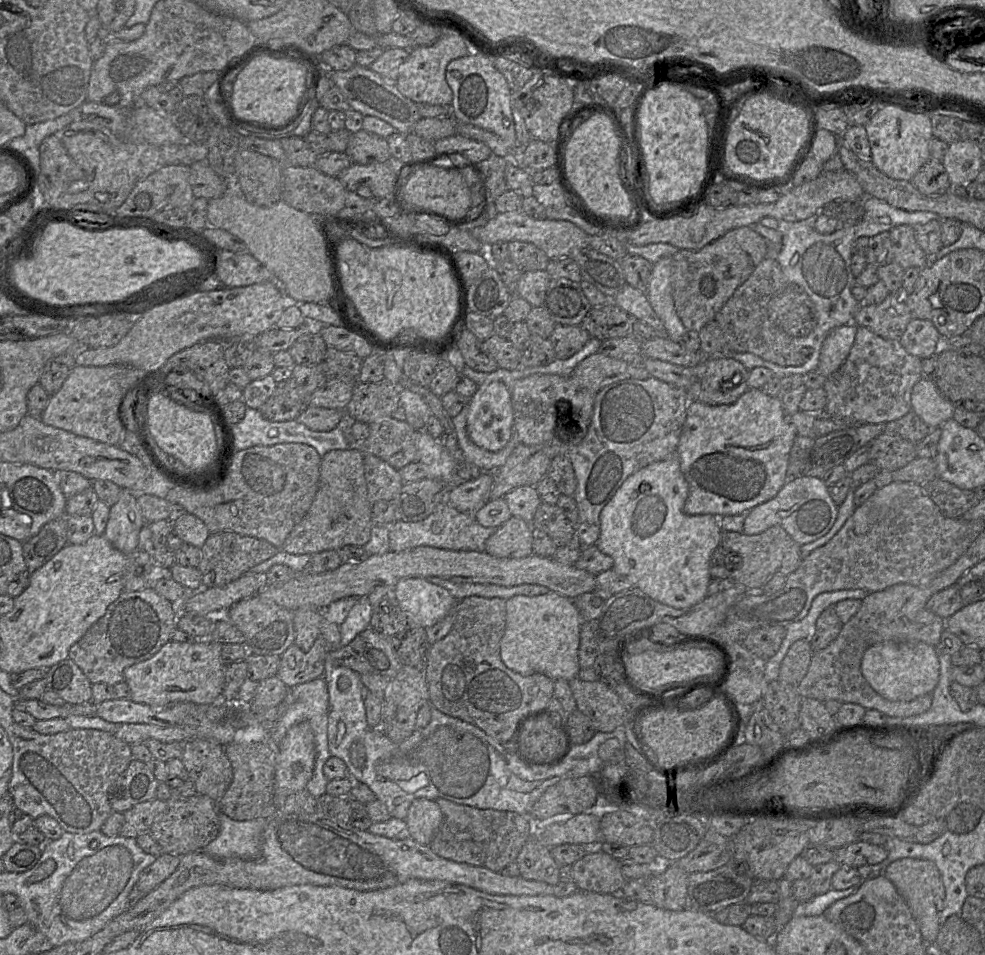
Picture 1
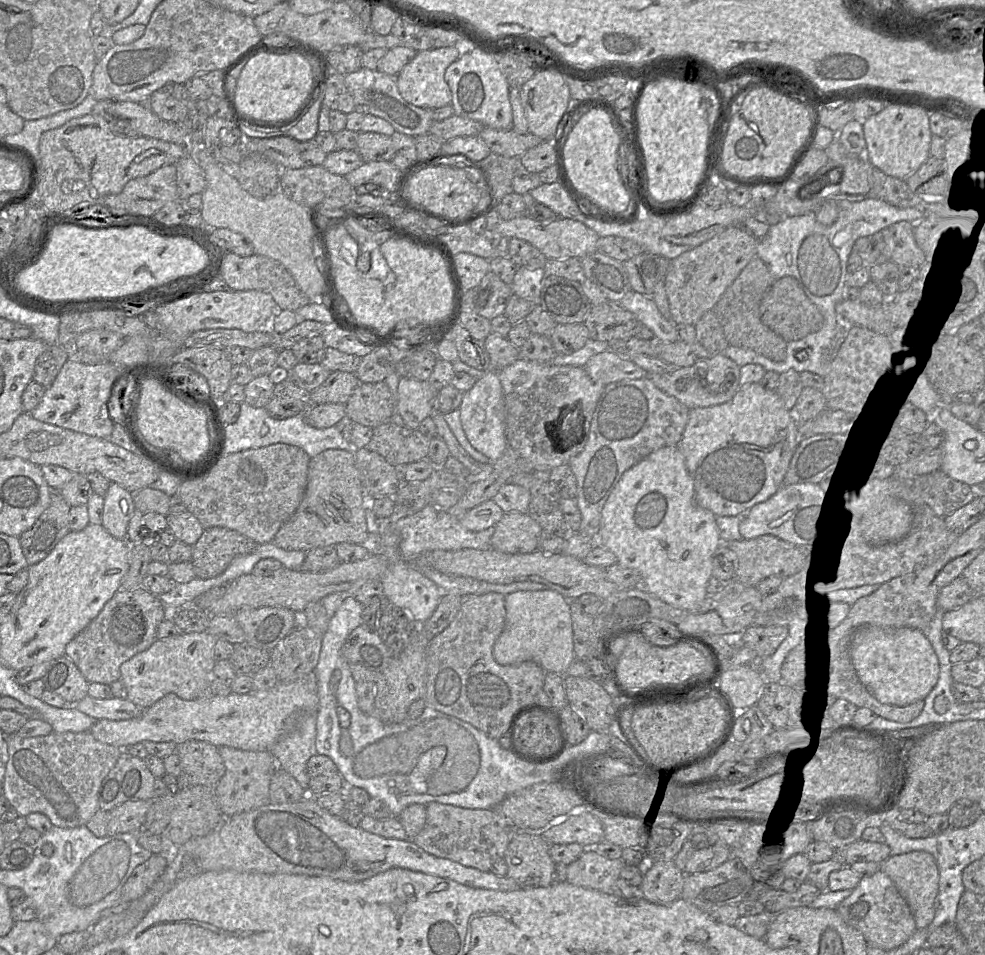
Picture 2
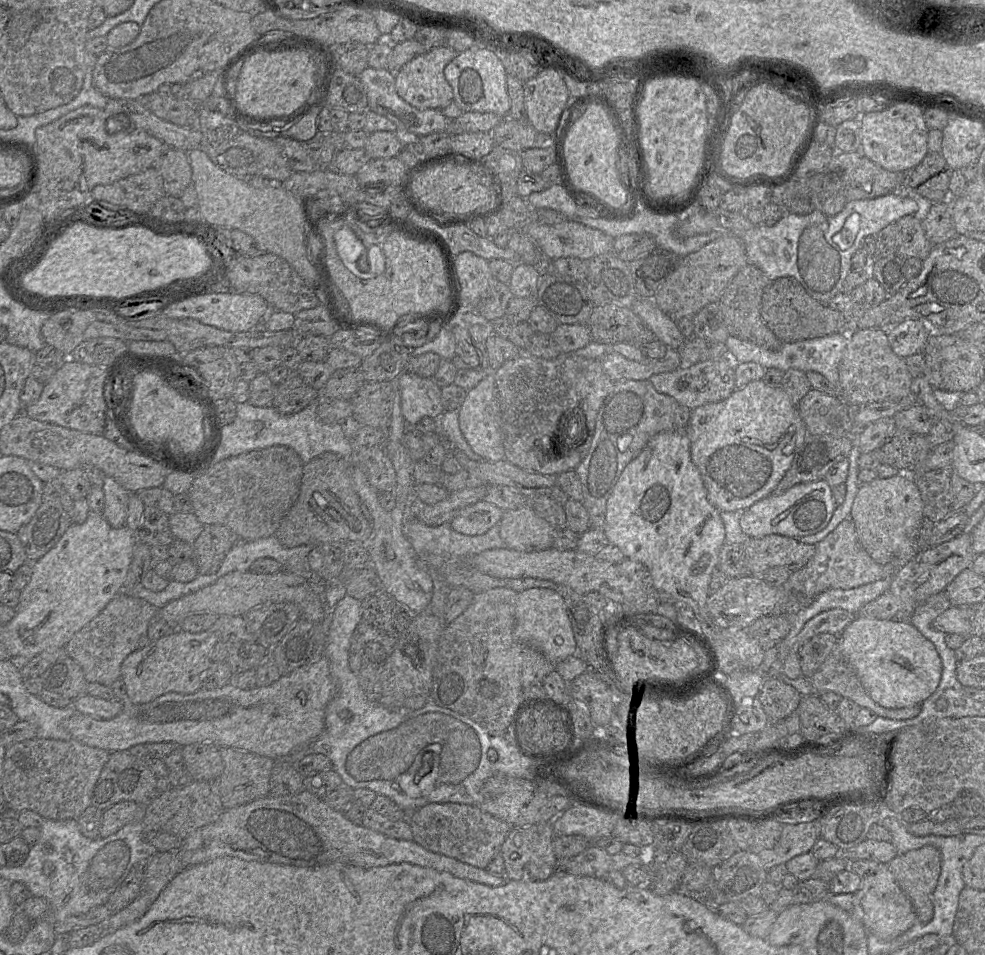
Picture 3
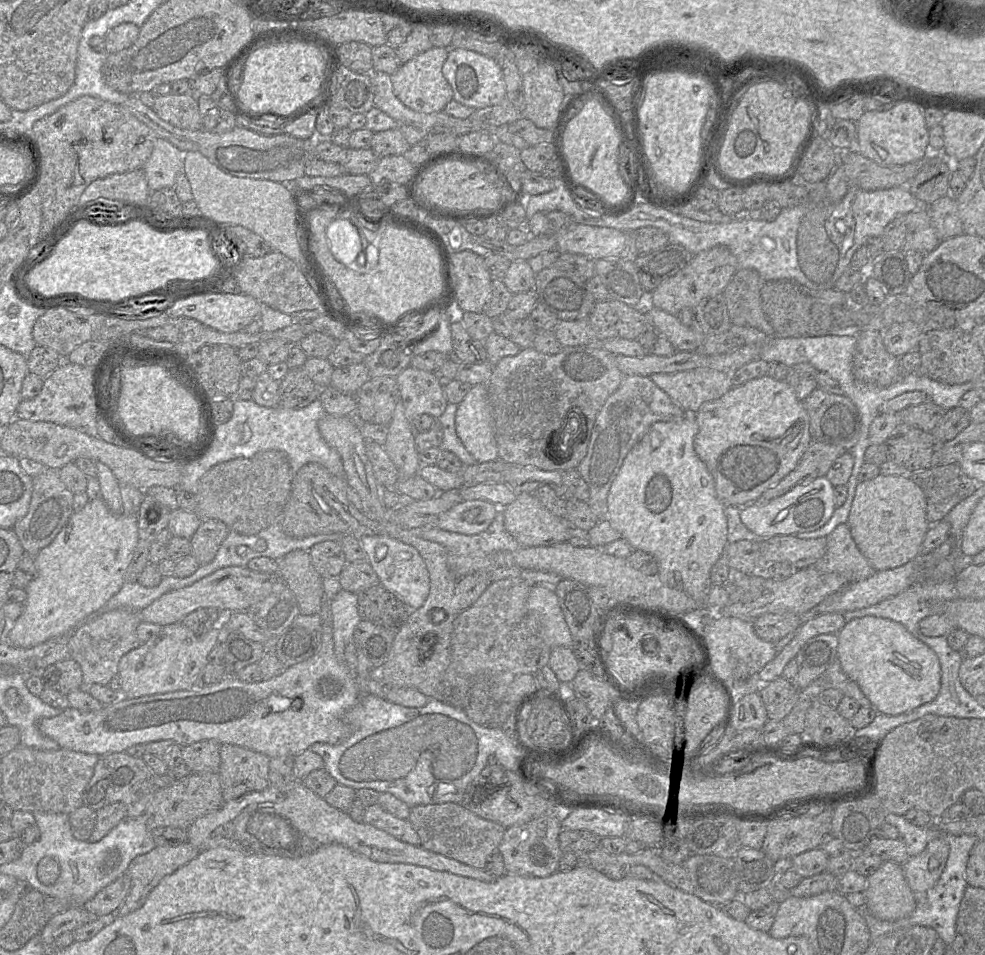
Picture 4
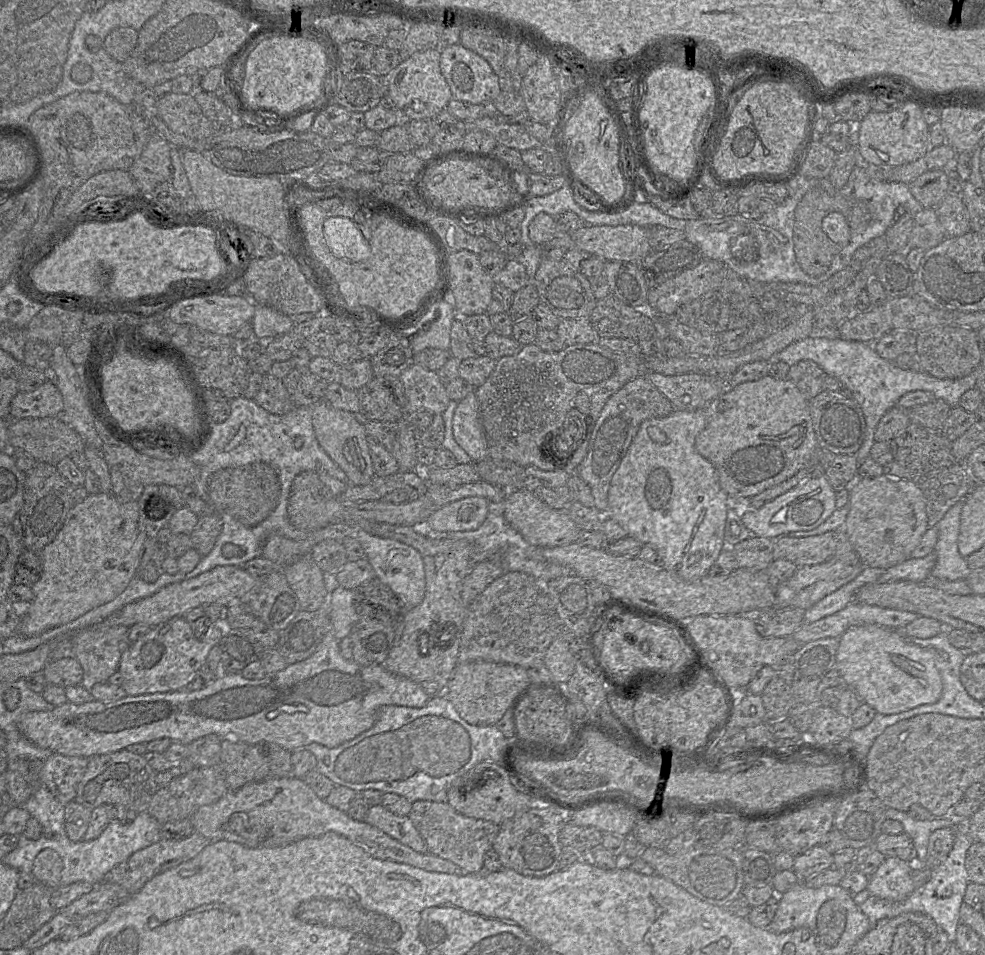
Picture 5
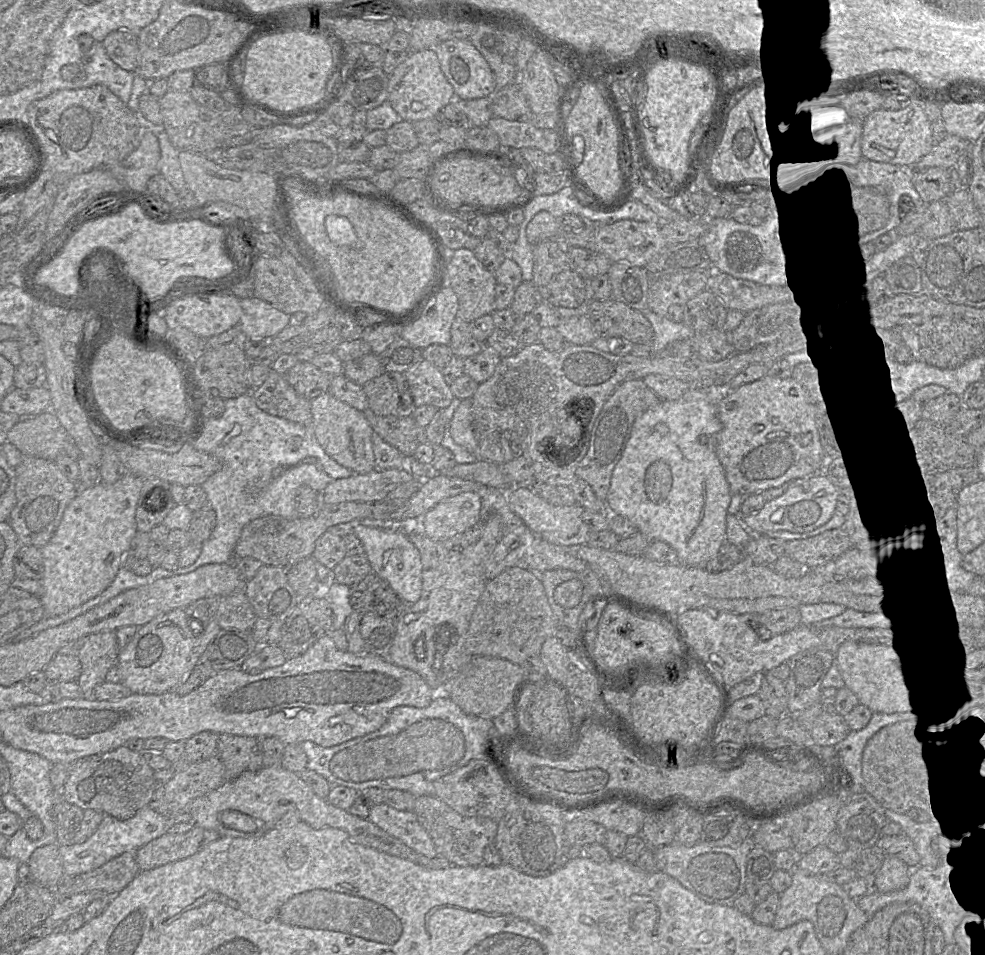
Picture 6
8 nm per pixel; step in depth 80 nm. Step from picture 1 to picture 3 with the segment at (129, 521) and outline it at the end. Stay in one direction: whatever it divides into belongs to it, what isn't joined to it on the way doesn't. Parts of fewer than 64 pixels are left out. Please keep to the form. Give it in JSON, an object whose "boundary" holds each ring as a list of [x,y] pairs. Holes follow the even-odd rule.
{"boundary":[[[106,475],[102,489],[104,492],[103,517],[114,528],[124,526],[128,514],[130,492],[125,490],[113,478]]]}

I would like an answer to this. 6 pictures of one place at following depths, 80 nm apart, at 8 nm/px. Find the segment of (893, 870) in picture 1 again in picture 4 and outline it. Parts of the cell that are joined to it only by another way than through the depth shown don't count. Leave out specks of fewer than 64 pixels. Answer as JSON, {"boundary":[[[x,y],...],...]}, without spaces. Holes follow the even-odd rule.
{"boundary":[[[941,836],[931,840],[925,849],[911,856],[902,869],[915,896],[916,903],[925,903],[926,892],[938,881],[949,856],[949,845]]]}

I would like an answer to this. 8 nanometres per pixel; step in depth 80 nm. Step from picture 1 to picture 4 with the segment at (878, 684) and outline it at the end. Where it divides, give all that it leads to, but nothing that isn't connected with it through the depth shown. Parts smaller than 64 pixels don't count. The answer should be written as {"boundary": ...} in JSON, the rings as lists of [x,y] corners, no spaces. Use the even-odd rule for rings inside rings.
{"boundary":[[[874,616],[856,618],[847,621],[843,628],[837,633],[837,638],[837,659],[840,662],[841,668],[843,669],[844,673],[859,686],[863,694],[871,702],[872,708],[878,713],[887,716],[898,716],[933,701],[939,694],[941,687],[941,667],[937,655],[931,648],[915,638],[902,624]]]}

